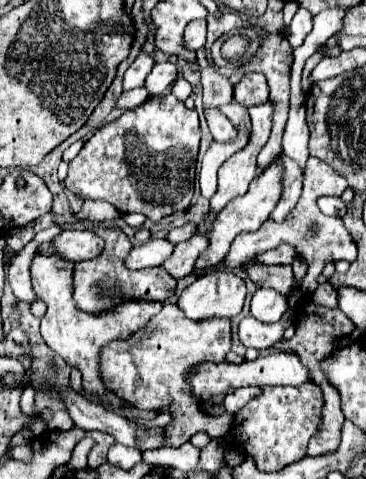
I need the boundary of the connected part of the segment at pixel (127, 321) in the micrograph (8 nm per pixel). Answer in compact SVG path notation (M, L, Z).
M35 253L31 261L31 279L33 289L39 295L41 301L47 305L47 313L41 319L41 335L43 341L61 355L69 365L75 365L83 373L83 387L89 393L101 395L109 405L125 405L117 395L113 395L105 385L101 383L97 375L99 367L99 353L101 347L113 339L125 339L133 331L139 331L145 327L145 323L161 311L163 303L145 303L145 299L137 299L137 303L121 303L121 307L113 307L113 311L101 311L97 317L91 313L81 311L73 303L73 263L67 259L61 259L59 255L41 255Z

